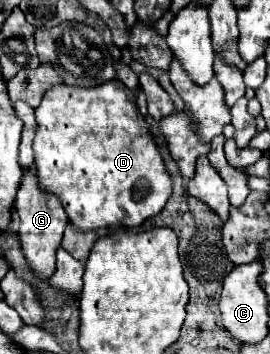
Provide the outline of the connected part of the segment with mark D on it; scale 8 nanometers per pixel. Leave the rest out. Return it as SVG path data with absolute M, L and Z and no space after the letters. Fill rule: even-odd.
M119 79L91 91L61 83L53 85L35 109L39 129L33 151L41 189L61 199L69 221L81 231L107 225L141 225L145 219L157 215L173 193L171 175L165 169L155 137L151 133L129 133L129 125L141 119L129 95ZM123 117L133 119L127 121ZM117 125L121 127L119 133L125 135L113 133Z

